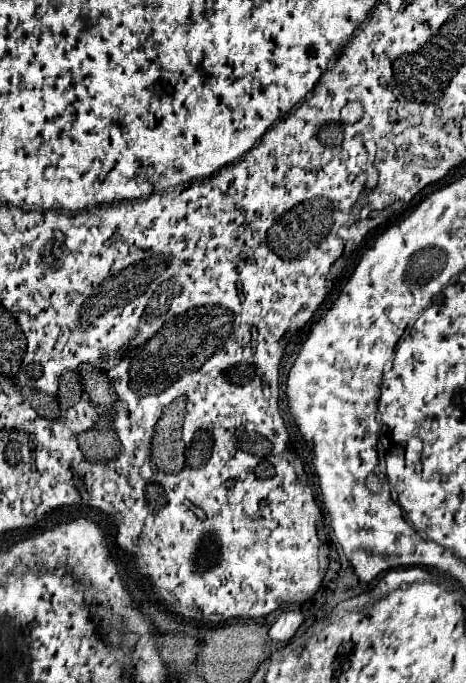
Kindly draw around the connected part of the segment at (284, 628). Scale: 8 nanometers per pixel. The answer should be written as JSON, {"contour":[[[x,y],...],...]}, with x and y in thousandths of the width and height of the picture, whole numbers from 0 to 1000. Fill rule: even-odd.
{"contour":[[[607,895],[603,903],[586,912],[586,918],[577,921],[577,936],[582,939],[620,939],[642,915],[650,912],[650,898],[646,895]]]}

